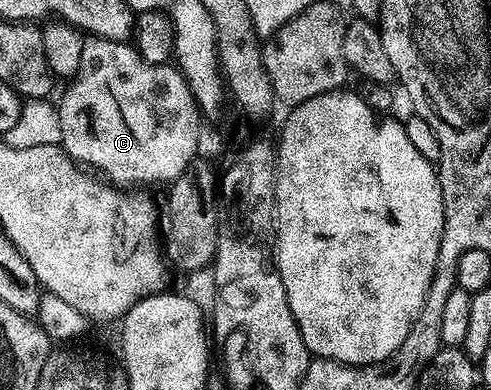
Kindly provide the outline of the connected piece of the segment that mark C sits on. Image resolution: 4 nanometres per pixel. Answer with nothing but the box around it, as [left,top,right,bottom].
[57,36,201,186]

